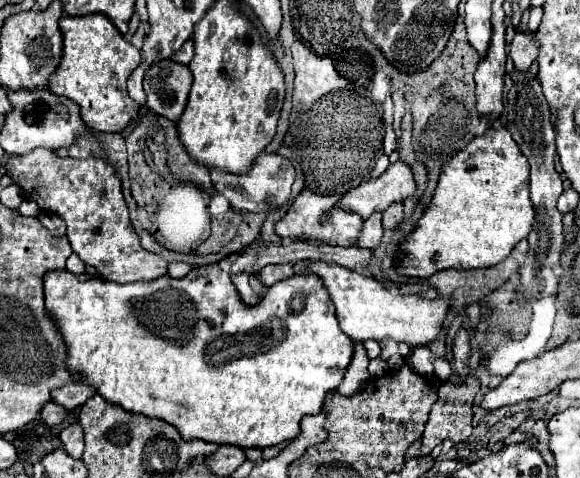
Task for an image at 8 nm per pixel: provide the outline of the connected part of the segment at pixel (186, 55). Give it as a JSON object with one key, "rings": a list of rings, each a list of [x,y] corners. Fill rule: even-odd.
{"rings":[[[186,40],[184,46],[176,54],[172,54],[172,60],[182,62],[182,64],[188,64],[192,58],[194,58],[194,42],[190,42],[190,40]]]}

